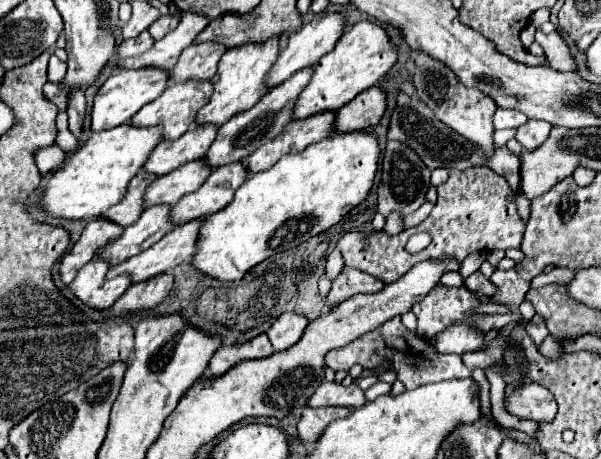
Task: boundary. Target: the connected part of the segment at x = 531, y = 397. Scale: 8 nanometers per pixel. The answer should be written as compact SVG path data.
M526 382L506 400L506 410L518 418L534 420L536 424L552 422L556 416L556 400L540 384Z

